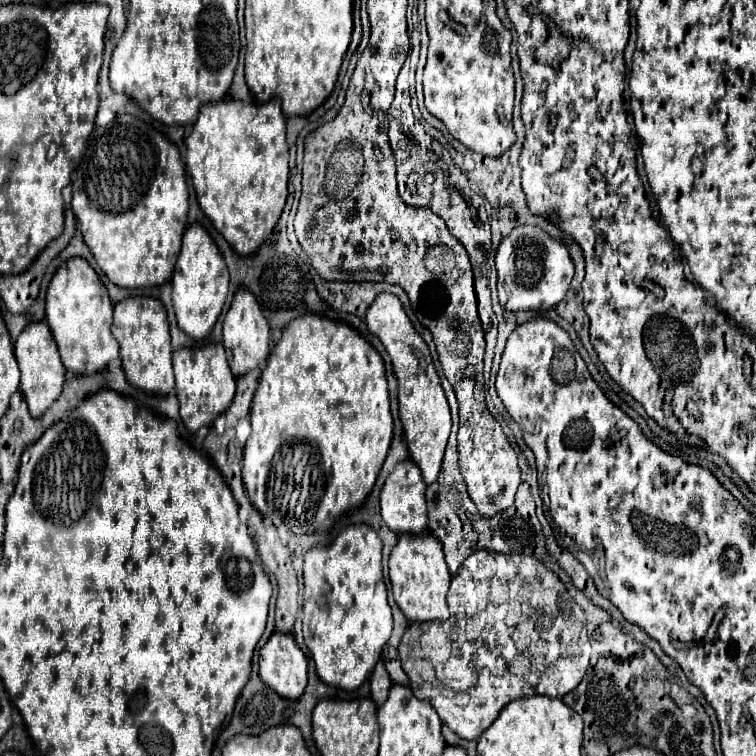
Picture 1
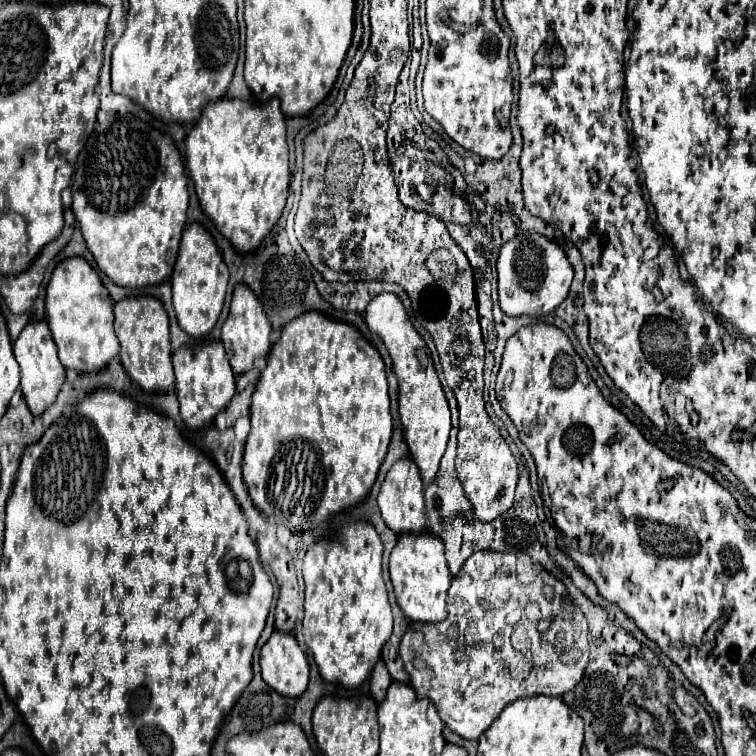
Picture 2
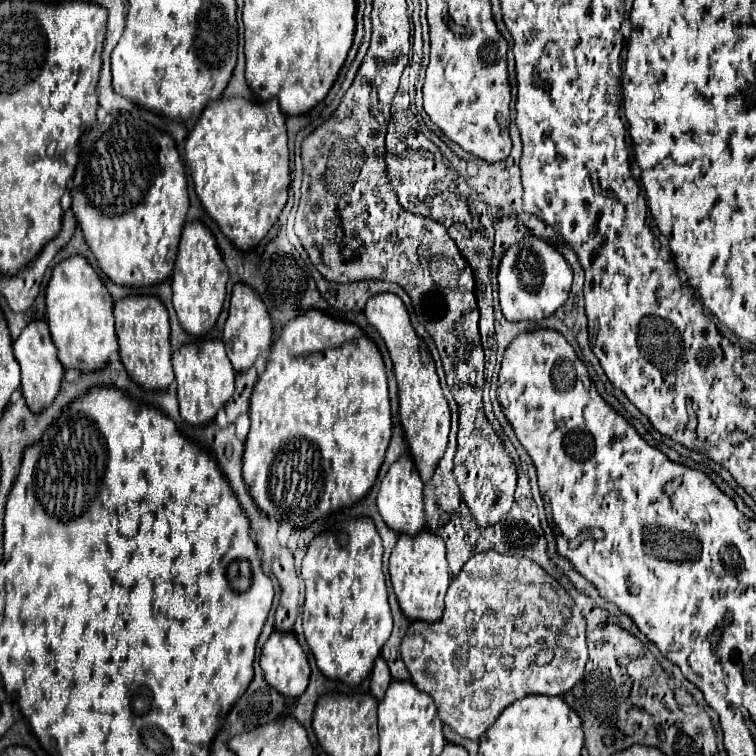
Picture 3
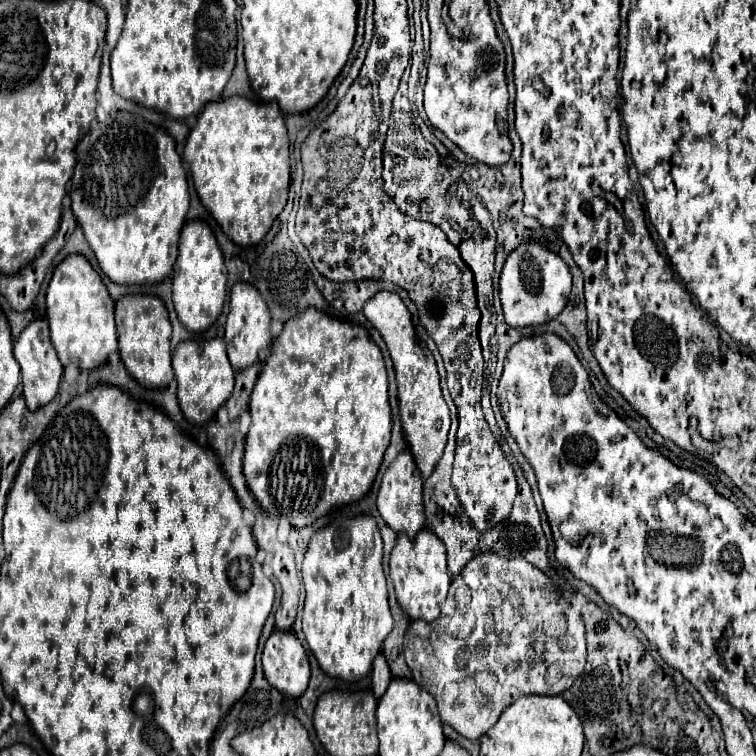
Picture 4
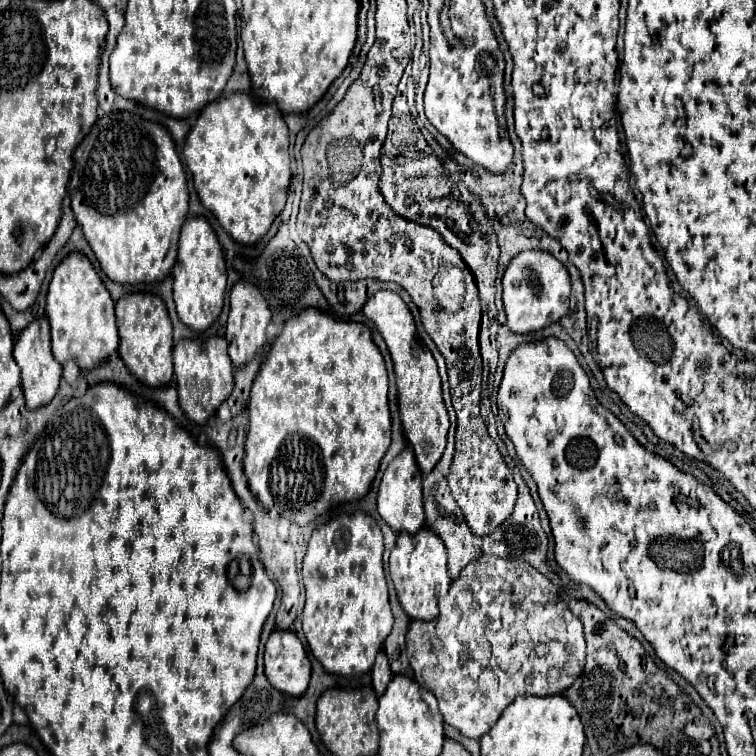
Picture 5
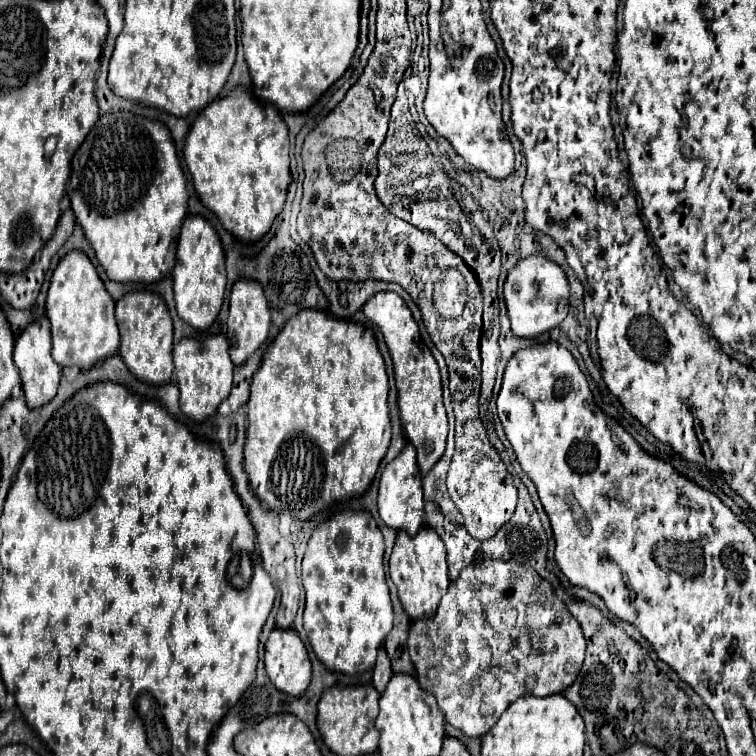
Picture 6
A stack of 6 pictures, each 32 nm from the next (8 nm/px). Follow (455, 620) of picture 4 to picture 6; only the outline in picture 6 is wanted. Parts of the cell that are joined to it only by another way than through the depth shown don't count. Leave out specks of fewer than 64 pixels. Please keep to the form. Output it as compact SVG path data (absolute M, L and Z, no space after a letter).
M486 556L460 572L458 580L442 596L436 616L412 622L408 650L416 668L416 680L436 696L446 722L470 738L480 738L516 698L528 694L550 696L566 690L582 668L586 640L578 620L554 594L552 584L532 566Z

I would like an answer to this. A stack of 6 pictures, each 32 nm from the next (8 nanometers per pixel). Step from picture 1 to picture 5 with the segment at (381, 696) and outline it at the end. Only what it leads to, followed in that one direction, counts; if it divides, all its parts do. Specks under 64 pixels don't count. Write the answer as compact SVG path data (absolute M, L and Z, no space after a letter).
M378 652L374 668L372 668L372 686L374 686L376 696L384 694L384 690L386 690L386 686L388 686L390 680L392 680L392 670L390 670L388 658L386 658L384 652Z

